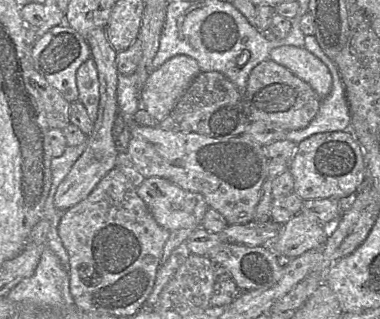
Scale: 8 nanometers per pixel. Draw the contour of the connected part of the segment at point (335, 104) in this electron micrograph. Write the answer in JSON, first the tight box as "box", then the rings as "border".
{"box":[285,35,351,144],"border":[[[305,35],[304,48],[327,66],[332,77],[332,86],[330,92],[322,99],[319,111],[312,121],[302,129],[287,133],[285,140],[296,144],[314,134],[351,129],[344,85],[334,62],[323,52],[314,35]]]}

